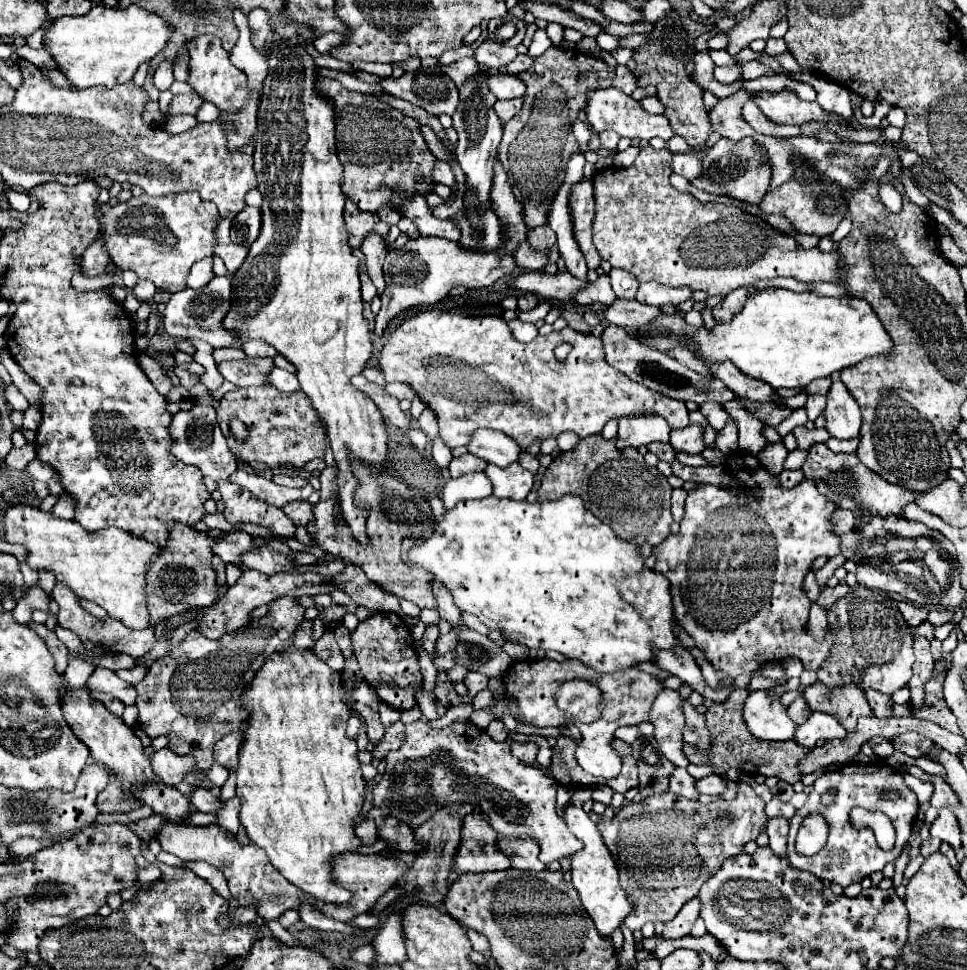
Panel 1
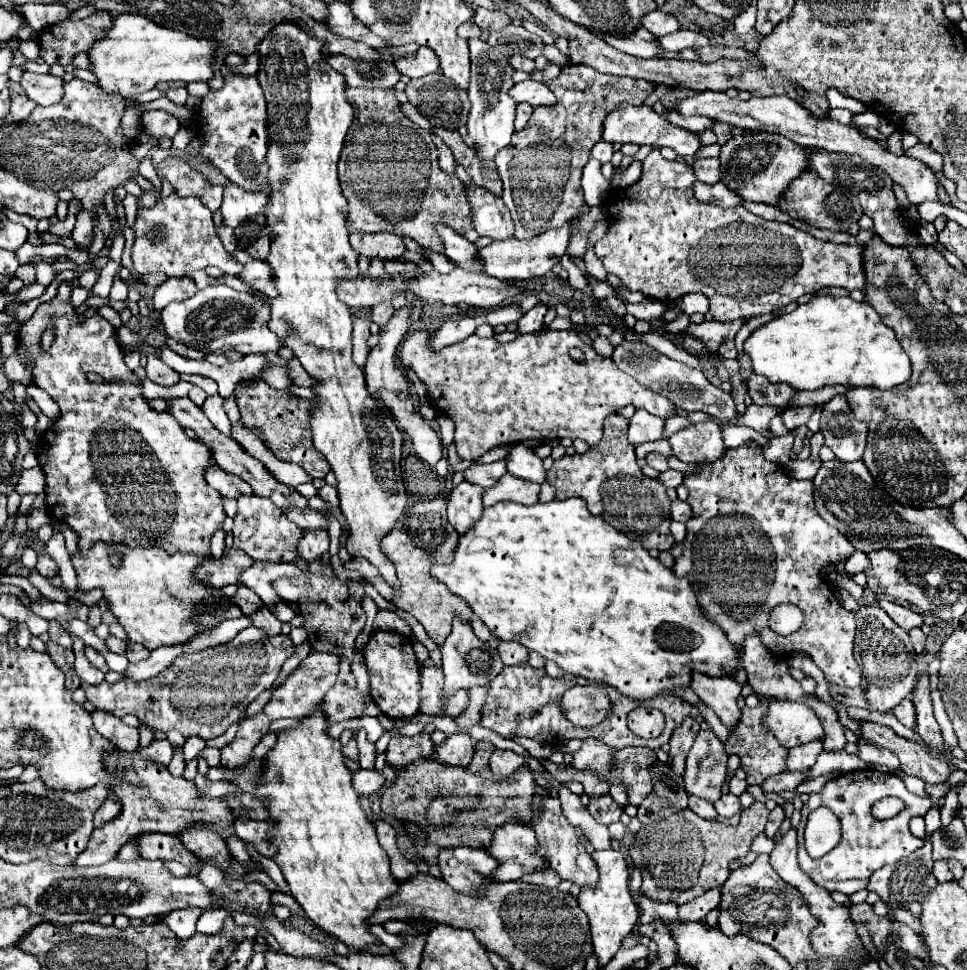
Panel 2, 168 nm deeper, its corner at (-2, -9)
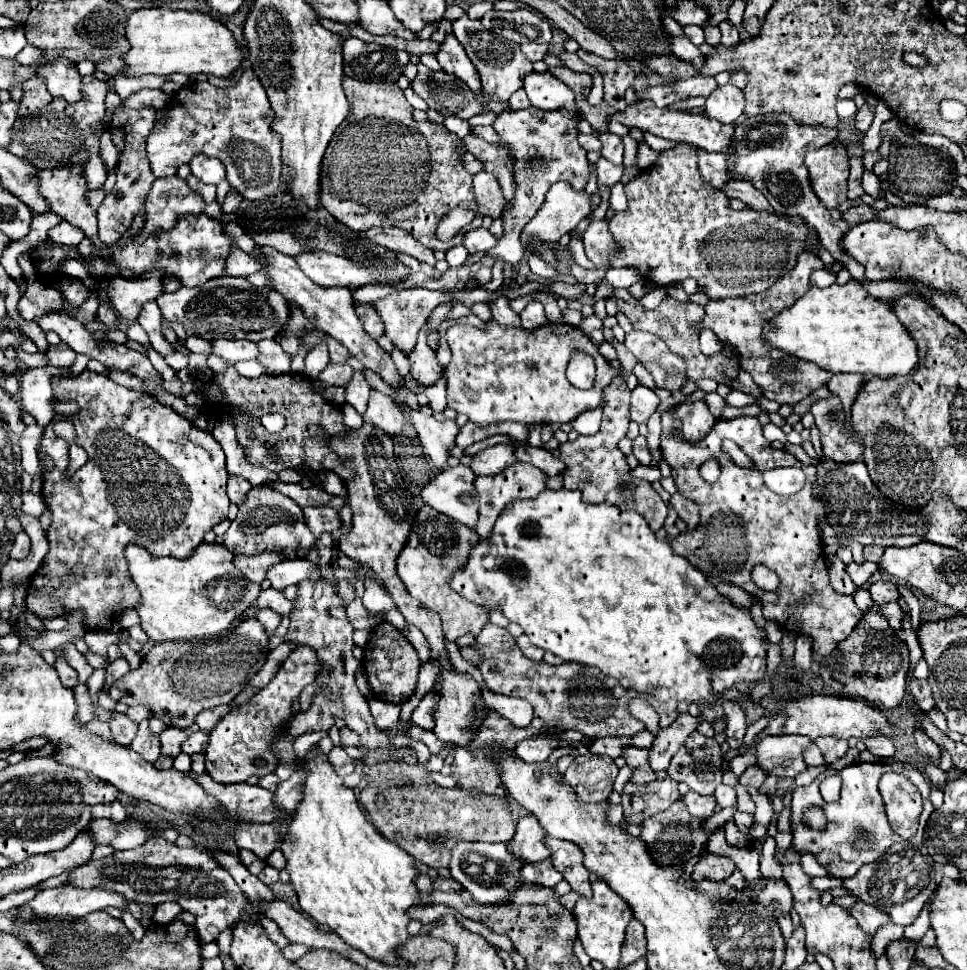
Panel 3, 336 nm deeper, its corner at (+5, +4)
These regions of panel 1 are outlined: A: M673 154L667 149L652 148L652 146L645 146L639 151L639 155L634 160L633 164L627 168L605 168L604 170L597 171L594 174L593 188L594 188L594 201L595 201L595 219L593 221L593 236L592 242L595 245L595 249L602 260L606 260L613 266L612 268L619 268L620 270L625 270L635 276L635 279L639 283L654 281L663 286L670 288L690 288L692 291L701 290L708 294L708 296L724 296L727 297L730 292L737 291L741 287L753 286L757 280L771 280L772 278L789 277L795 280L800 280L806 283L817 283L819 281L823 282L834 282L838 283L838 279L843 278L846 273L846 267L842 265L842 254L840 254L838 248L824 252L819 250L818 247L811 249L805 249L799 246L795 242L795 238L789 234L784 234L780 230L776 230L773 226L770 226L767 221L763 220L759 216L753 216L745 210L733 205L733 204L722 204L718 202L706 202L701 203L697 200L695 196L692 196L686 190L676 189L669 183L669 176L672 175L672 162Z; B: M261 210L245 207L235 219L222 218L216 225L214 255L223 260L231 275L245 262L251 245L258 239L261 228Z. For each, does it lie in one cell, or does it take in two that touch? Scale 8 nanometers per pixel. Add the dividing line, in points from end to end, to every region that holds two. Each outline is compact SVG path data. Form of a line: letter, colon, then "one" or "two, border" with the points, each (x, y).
A: one
B: two, border (232, 220), (229, 228), (229, 237), (234, 242), (247, 247)

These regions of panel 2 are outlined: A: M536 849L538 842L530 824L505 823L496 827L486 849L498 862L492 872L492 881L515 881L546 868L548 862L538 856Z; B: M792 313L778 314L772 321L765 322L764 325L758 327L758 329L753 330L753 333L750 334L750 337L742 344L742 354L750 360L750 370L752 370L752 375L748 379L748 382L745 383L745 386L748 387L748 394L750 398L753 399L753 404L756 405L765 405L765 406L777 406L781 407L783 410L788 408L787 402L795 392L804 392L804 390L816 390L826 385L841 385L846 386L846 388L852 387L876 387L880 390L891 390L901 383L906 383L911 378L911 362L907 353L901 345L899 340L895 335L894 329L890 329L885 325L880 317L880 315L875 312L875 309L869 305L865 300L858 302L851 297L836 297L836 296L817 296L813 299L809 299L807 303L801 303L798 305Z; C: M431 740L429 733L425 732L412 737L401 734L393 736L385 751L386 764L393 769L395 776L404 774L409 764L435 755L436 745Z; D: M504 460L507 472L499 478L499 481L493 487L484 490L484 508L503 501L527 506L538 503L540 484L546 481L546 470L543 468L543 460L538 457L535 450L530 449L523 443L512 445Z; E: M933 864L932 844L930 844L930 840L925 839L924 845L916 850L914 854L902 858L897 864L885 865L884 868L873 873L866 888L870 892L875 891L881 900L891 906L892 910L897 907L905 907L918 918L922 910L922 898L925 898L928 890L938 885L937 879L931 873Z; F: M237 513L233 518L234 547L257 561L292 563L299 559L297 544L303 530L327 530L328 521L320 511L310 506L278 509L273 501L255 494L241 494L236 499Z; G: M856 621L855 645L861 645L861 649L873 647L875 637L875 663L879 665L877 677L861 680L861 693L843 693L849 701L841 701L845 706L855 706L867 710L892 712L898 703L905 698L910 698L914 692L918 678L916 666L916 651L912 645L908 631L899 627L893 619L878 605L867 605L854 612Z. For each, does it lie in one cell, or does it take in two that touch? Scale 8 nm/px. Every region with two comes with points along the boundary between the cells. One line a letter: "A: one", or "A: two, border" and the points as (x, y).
A: one
B: two, border (752, 374), (763, 375), (775, 384), (785, 383), (796, 391)
C: one
D: two, border (507, 472), (523, 478), (539, 484)
E: one
F: two, border (282, 510), (291, 520), (302, 530)
G: one

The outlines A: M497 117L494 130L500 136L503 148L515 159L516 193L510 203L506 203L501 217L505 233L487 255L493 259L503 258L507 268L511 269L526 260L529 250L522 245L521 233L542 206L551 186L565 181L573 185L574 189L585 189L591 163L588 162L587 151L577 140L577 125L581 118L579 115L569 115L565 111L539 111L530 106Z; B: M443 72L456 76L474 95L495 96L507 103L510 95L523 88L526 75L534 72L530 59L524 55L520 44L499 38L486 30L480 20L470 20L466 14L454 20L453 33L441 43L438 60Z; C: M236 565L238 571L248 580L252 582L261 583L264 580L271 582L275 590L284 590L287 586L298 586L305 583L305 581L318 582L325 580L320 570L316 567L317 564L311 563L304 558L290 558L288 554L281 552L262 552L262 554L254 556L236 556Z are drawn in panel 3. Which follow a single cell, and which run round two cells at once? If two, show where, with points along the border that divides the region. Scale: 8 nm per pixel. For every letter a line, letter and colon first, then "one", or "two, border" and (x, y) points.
A: one
B: two, border (453, 33), (477, 70), (484, 94)
C: two, border (289, 558), (275, 563), (266, 573), (267, 578)

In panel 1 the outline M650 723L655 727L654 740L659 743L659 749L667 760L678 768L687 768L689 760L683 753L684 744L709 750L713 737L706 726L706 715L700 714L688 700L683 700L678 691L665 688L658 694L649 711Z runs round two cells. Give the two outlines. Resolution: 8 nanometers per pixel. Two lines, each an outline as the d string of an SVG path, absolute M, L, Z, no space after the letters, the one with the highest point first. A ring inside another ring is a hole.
M665 688L658 694L651 705L650 723L655 727L654 740L659 743L659 749L667 760L678 768L687 768L689 760L683 748L683 729L685 715L683 713L684 700L678 691Z
M687 699L684 700L683 713L685 715L683 729L685 743L702 750L709 750L713 737L706 726L706 715L700 714Z

